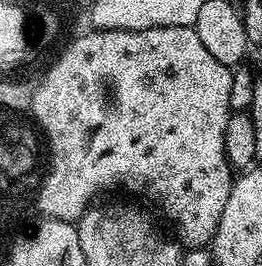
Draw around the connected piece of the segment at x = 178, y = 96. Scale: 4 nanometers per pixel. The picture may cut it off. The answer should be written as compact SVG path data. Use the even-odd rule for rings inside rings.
M162 26L148 30L96 30L91 34L80 33L80 39L65 55L58 55L47 75L34 87L29 105L30 112L35 113L39 121L38 129L45 139L45 146L51 149L51 167L46 167L41 178L41 185L37 191L39 198L39 214L45 218L56 218L62 222L74 223L82 218L95 198L106 186L120 186L123 190L132 190L135 194L144 194L153 205L175 225L174 237L184 247L203 246L210 243L217 232L217 224L221 224L221 212L225 212L225 204L229 201L229 192L233 181L233 171L229 160L225 156L225 124L231 119L230 86L232 81L232 67L221 64L201 44L201 36L197 36L194 26Z

